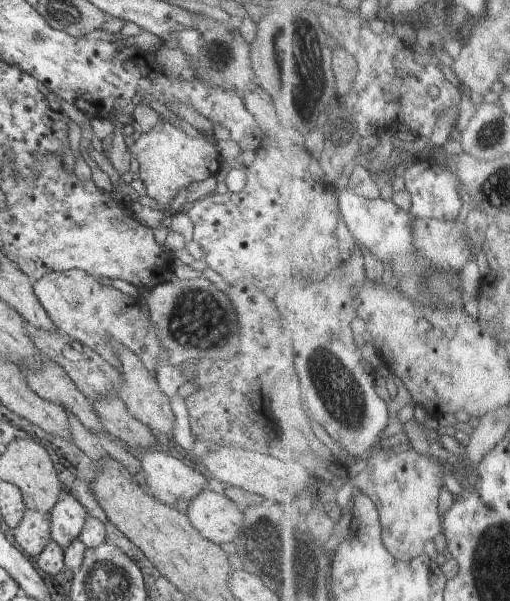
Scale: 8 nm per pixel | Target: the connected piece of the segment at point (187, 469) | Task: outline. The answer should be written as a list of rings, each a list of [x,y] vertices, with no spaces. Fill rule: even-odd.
[[[154,449],[136,453],[146,476],[147,492],[163,505],[195,499],[207,487],[209,477],[205,471],[195,471],[181,453]]]

